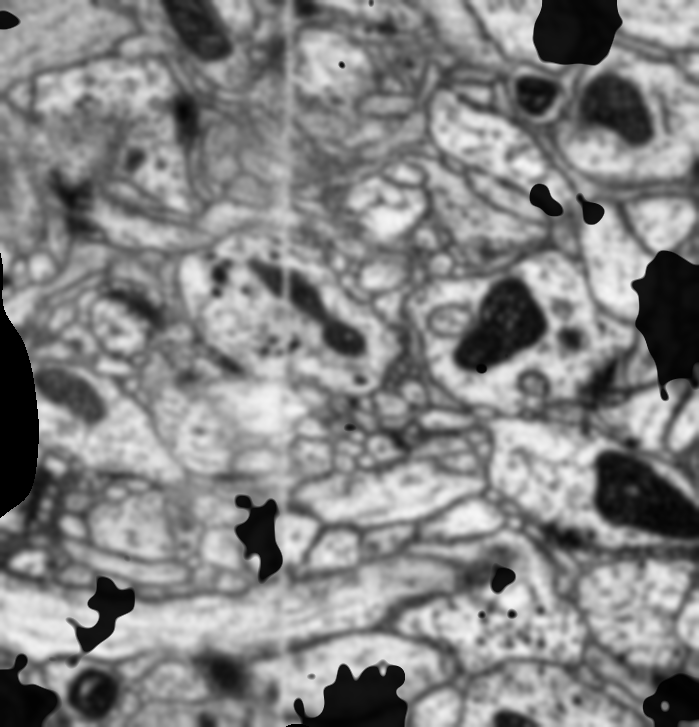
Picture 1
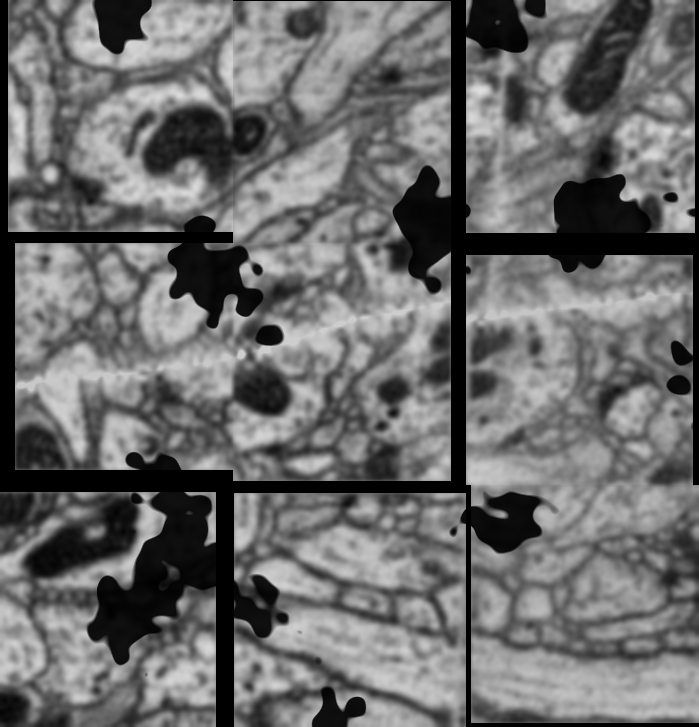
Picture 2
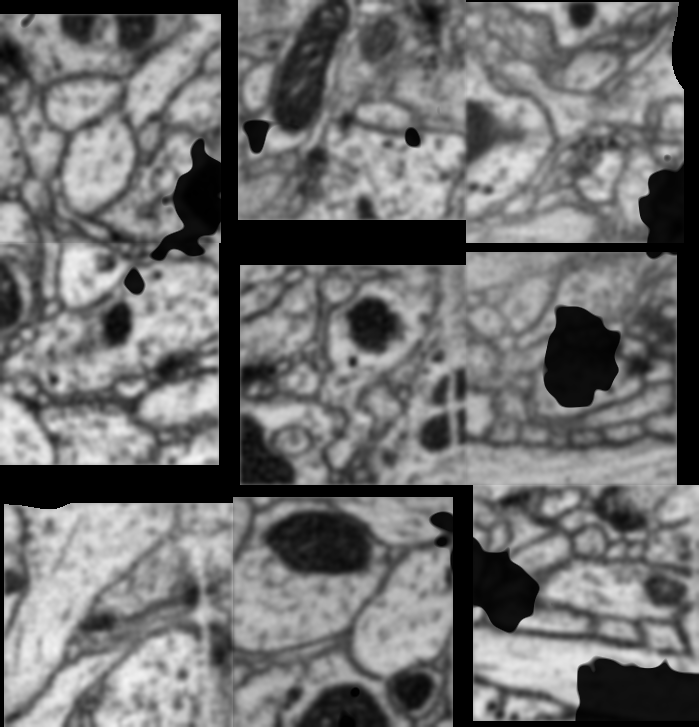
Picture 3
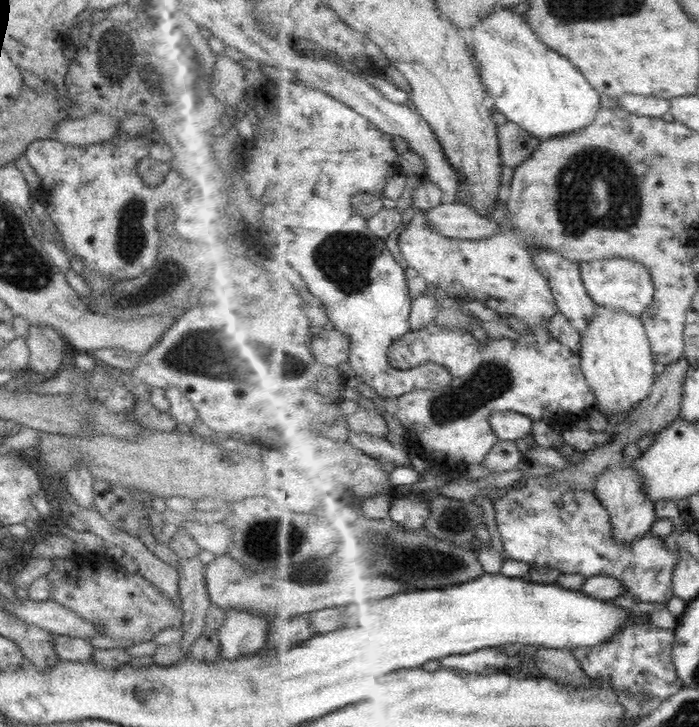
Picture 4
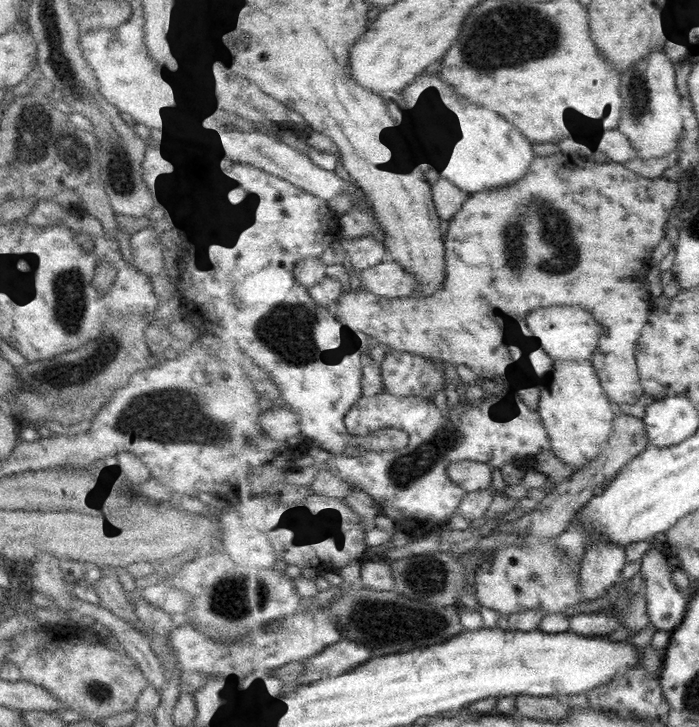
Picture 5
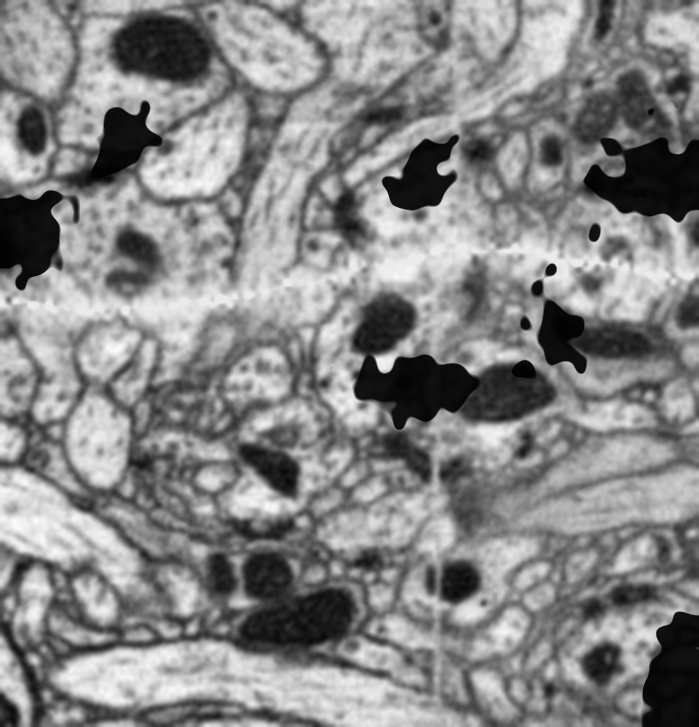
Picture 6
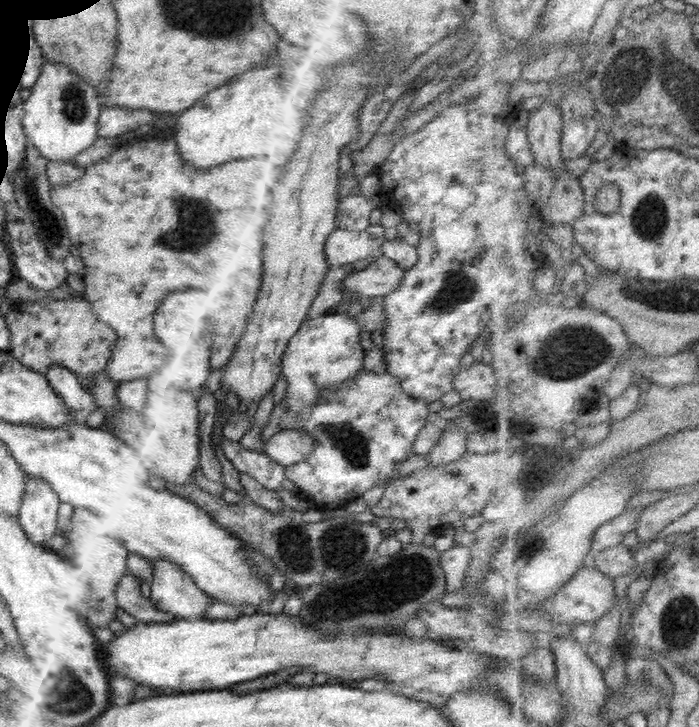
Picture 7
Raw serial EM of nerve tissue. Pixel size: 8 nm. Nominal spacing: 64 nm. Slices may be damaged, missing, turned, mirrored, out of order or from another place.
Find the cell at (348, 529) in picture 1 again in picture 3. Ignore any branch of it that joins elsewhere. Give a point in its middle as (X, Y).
(663, 638)

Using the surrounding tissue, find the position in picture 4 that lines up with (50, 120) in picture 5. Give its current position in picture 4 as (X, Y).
(132, 47)

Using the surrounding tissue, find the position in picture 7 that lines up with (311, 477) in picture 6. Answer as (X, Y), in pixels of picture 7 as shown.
(379, 446)

